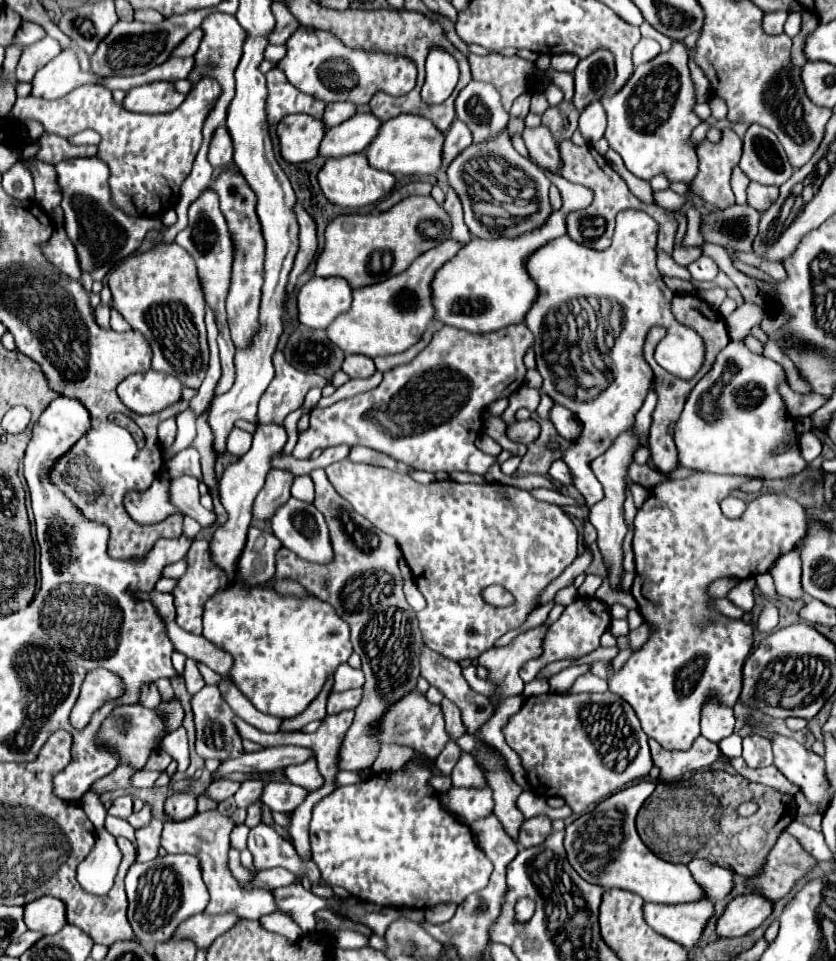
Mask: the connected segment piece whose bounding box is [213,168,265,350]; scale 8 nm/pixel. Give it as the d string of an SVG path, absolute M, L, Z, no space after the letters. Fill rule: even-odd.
M225 168L221 176L213 182L213 188L217 188L221 200L221 212L227 220L231 238L233 242L237 242L237 258L233 260L231 290L227 296L227 316L229 316L229 330L235 348L245 350L251 346L253 336L259 332L259 302L261 302L261 286L263 286L263 262L265 262L265 240L255 214L257 198L251 192L249 184L241 178L241 172L233 168Z

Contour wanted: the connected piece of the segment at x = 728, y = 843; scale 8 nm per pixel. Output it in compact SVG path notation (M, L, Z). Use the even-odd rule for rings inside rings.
M699 770L681 780L677 790L657 784L637 814L637 832L645 846L667 862L689 864L693 858L709 858L741 876L759 874L775 840L793 818L787 802L795 802L795 798L765 784L749 782L739 774ZM749 800L759 804L759 812L743 818L737 814L737 806Z

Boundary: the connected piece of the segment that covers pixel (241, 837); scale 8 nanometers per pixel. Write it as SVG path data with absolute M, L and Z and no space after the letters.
M237 824L231 832L231 846L237 848L237 850L243 850L245 840L247 840L247 832L249 832L249 828L245 824Z

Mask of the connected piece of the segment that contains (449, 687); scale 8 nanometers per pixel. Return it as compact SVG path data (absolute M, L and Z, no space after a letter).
M421 646L421 676L435 688L439 688L445 698L453 700L463 714L467 732L473 734L481 724L489 720L489 702L483 694L473 692L461 676L461 666L445 656L433 652L427 646Z

